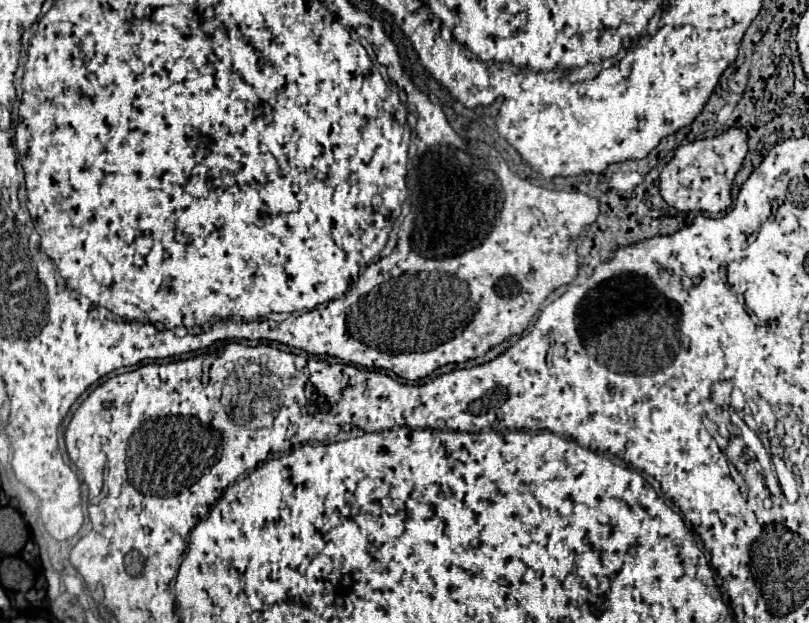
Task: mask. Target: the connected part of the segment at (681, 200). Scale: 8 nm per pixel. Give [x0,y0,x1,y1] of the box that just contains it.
[660,128,748,212]

